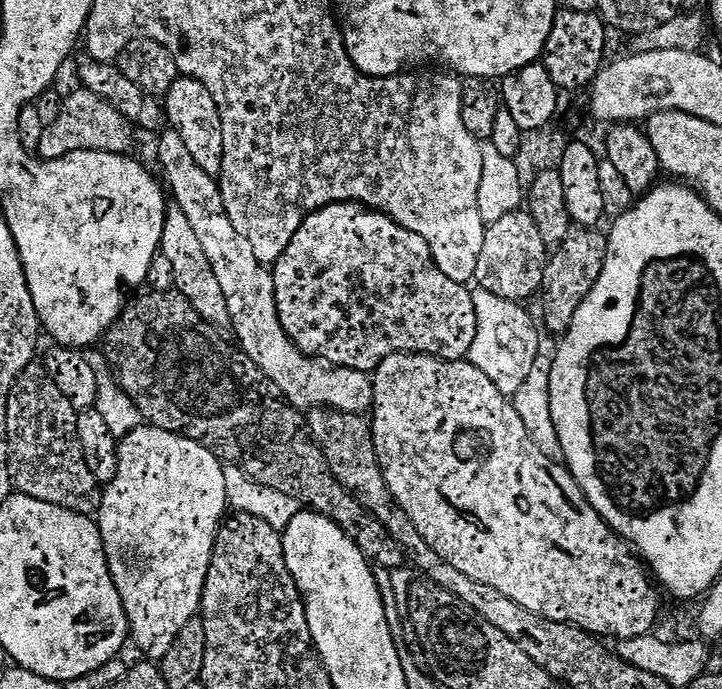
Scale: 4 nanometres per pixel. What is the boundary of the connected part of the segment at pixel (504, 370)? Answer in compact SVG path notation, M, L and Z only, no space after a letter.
M477 287L472 292L472 311L476 333L471 333L472 347L466 351L466 360L473 364L504 396L515 397L518 386L526 382L526 374L530 374L530 366L534 366L534 358L542 350L540 336L528 317L523 303L506 298L498 298L498 294L490 294L490 290Z

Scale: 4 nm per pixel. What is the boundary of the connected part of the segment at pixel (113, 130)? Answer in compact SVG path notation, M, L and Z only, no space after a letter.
M83 86L77 89L63 97L57 121L45 125L37 155L44 160L60 160L78 152L131 153L136 135L135 125L98 94Z

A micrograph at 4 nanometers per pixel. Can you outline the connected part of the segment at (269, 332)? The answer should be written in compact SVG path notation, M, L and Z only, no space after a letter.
M165 129L159 140L158 158L164 168L165 183L168 182L170 192L172 188L173 201L182 206L194 234L200 239L211 269L217 275L222 294L226 297L227 310L230 311L230 326L238 336L236 340L241 351L259 366L278 386L285 400L296 408L309 410L329 407L352 414L367 413L373 404L372 376L366 372L329 365L305 355L297 347L281 324L272 271L258 262L250 242L230 222L217 179L198 166L176 129Z

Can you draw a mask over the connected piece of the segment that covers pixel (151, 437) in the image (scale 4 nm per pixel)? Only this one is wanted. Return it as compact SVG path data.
M141 426L119 441L117 456L117 474L115 478L106 484L101 498L101 508L98 513L98 527L100 537L104 543L104 553L110 574L114 578L114 586L122 598L122 606L126 610L128 627L130 629L130 640L137 644L149 661L163 661L164 655L174 646L178 634L182 634L182 626L190 622L201 611L200 599L204 596L204 587L209 587L210 573L214 568L214 553L216 550L216 534L222 527L222 521L229 511L229 502L226 494L226 481L223 478L225 465L206 446L194 442L190 438L178 435L177 432L167 432L161 428Z

